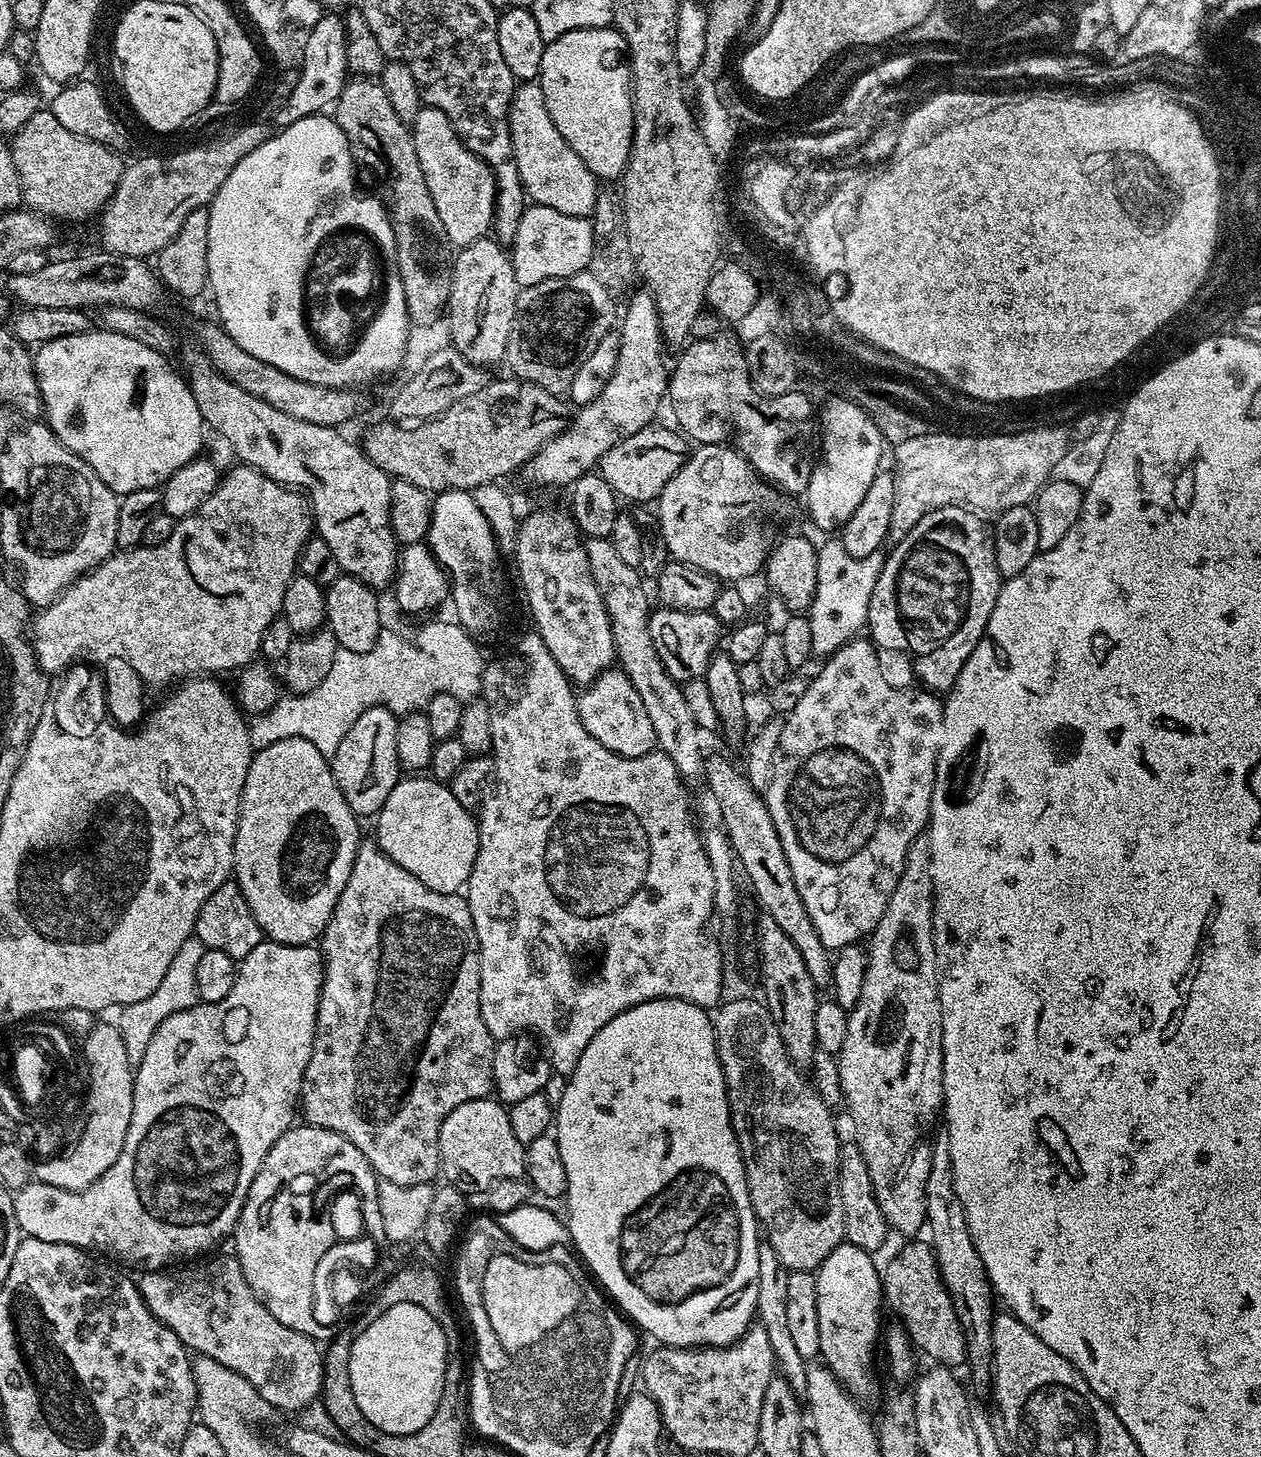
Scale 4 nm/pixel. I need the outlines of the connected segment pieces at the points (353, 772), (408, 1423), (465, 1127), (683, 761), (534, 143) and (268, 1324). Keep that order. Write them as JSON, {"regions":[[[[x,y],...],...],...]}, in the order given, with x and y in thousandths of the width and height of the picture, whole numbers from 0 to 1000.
{"regions":[[[[294,486],[290,487],[274,501],[274,507],[268,509],[268,515],[262,520],[265,537],[274,548],[274,553],[284,561],[297,561],[302,553],[309,548],[309,542],[319,534],[319,528],[316,523],[316,498],[315,489],[308,486]]],[[[325,894],[313,895],[303,902],[303,905],[297,905],[297,907],[282,915],[278,927],[278,951],[281,954],[281,962],[284,962],[284,968],[287,968],[300,981],[316,986],[328,984],[328,981],[335,981],[335,979],[344,973],[344,968],[351,960],[354,937],[355,922],[351,910],[347,910],[335,896]]],[[[396,754],[366,756],[363,762],[354,765],[349,776],[349,804],[354,812],[369,819],[383,819],[398,809],[416,807],[416,785],[411,784],[404,773],[403,761]]],[[[467,370],[463,374],[466,381],[466,391],[477,408],[477,413],[482,419],[485,437],[489,444],[489,453],[491,458],[500,465],[509,485],[512,485],[512,491],[515,492],[515,498],[519,498],[523,515],[527,516],[534,523],[539,533],[543,536],[554,536],[559,532],[560,517],[555,511],[557,500],[550,496],[547,485],[544,485],[542,473],[527,458],[520,447],[520,441],[514,432],[514,406],[511,404],[512,398],[505,390],[499,388],[487,377],[485,370]]],[[[427,56],[410,57],[406,65],[406,72],[403,73],[403,86],[406,93],[406,111],[411,114],[411,119],[414,122],[416,134],[423,140],[436,141],[436,144],[446,144],[446,147],[469,149],[473,145],[474,134],[474,121],[452,103],[449,95],[443,92],[443,86],[436,82],[436,75],[433,75],[433,65],[430,65]]],[[[171,861],[145,869],[128,870],[126,873],[114,873],[109,883],[117,898],[141,916],[147,925],[170,932],[170,935],[195,946],[206,959],[221,968],[223,966],[225,969],[235,969],[250,961],[251,963],[257,942],[255,923],[245,917],[230,913],[230,910],[224,910],[205,894],[186,861]]]]}

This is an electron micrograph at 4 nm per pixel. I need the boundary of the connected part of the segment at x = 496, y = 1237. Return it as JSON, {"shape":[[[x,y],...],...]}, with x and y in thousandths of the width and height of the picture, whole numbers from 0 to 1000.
{"shape":[[[383,834],[370,839],[362,859],[363,862],[360,869],[360,884],[373,909],[373,917],[376,925],[381,922],[381,917],[390,917],[390,914],[392,914],[392,910],[389,909],[386,903],[382,883],[385,881],[385,871],[393,862],[408,862],[411,865],[422,869],[445,868],[456,879],[461,880],[464,879],[466,876],[464,870],[458,865],[450,853],[439,854],[427,859],[417,857],[398,843],[391,834]]]}

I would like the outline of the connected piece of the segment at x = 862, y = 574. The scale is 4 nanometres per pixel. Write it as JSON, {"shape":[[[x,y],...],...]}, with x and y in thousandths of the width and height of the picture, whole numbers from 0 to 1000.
{"shape":[[[665,369],[648,375],[649,400],[641,419],[642,439],[645,450],[656,452],[676,439],[688,428],[690,408],[701,388],[700,378],[688,380],[686,383],[676,383]]]}

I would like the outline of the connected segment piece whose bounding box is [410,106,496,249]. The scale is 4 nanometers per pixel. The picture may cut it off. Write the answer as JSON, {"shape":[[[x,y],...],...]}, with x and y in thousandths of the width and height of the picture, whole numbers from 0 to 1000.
{"shape":[[[334,73],[325,87],[331,114],[335,114],[338,130],[341,130],[341,136],[344,136],[344,144],[347,144],[353,165],[366,171],[373,166],[385,164],[393,143],[393,123],[389,114],[365,97],[360,86],[357,86],[357,81],[354,81],[351,75]]]}

